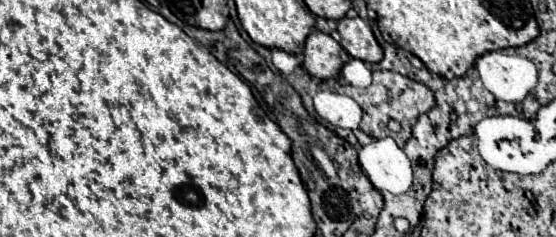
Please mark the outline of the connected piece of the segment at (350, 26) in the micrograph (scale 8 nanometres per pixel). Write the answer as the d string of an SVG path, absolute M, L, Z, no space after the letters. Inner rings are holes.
M342 17L338 21L338 33L340 33L340 45L360 61L378 63L382 61L382 49L368 25L368 21L360 17Z

